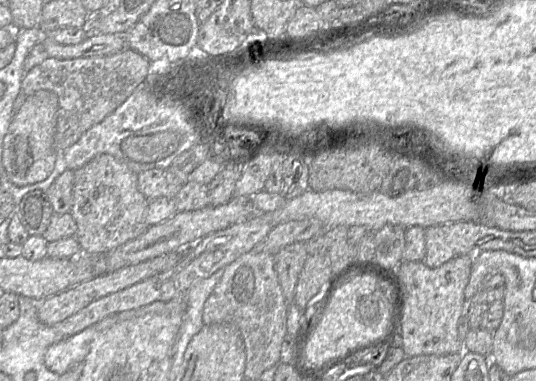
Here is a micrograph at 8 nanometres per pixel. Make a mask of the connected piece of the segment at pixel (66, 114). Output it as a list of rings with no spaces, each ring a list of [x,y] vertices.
[[[124,50],[102,57],[57,59],[48,57],[24,74],[21,90],[30,96],[39,90],[54,92],[58,97],[57,123],[54,134],[56,150],[66,150],[84,132],[114,112],[149,75],[149,61],[138,52]]]

